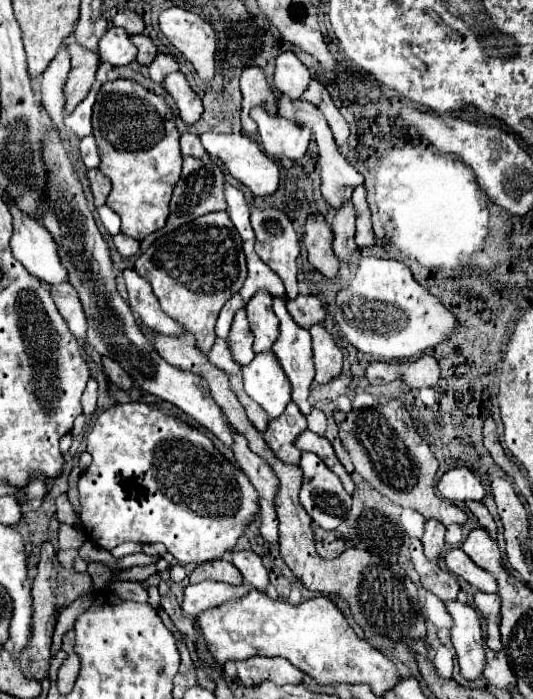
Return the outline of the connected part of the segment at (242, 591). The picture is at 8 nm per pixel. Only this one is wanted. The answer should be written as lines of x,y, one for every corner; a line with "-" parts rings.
200,582
200,584
190,584
184,590
184,602
182,610
190,618
198,618
202,612
210,608
218,608
230,600
244,598
248,594
248,586
236,586
232,588
230,584
220,584
220,582

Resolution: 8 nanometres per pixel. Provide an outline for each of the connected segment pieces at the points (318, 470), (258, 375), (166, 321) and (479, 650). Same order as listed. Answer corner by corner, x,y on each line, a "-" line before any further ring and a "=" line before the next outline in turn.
302,452
298,466
302,468
302,488
300,488
300,494
298,494
300,504
304,504
304,510
308,512
308,516
318,526
322,526
326,530
334,530
348,516
348,508
352,504
350,494
344,492
344,486
340,484
338,476
332,470
328,470
328,466
316,454
=
268,352
268,356
256,354
250,364
242,366
242,374
246,394
256,400
270,418
280,416
290,400
290,388
272,352
=
124,270
126,280
126,292
128,292
128,304
132,312
152,330
166,334
166,336
182,336
186,330
182,324
166,316
152,292
152,286
148,280
138,276
134,270
=
448,600
446,610
454,624
450,628
452,646
460,664
460,674
468,680
482,676
484,670
484,638
480,618
474,608
460,600

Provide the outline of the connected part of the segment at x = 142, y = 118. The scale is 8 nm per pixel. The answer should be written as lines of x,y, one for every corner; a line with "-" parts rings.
118,78
102,84
94,104
92,128
102,156
100,170
112,182
106,206
120,214
126,236
144,240
166,224
168,202
182,170
180,134
174,126
172,108
140,82

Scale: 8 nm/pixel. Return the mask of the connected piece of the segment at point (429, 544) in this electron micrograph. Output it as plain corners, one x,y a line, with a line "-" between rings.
426,520
426,528
424,528
424,534
422,534
422,546
424,546
424,554
436,562
442,552
444,552
444,524
440,524
438,520

